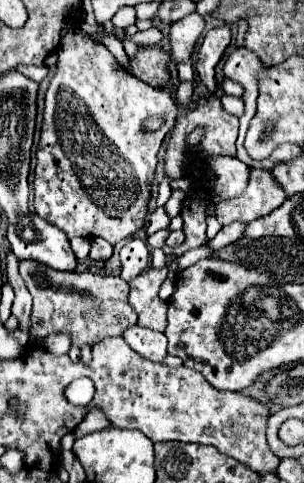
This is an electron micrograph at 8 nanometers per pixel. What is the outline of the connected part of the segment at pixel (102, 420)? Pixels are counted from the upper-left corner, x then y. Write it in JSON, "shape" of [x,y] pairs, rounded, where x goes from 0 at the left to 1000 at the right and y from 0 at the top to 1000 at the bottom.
{"shape":[[[303,843],[283,855],[283,863],[270,867],[270,876],[250,884],[243,901],[250,901],[250,909],[263,909],[263,901],[289,901],[289,896],[303,896],[316,888],[355,888],[355,884],[368,884],[368,876],[349,867],[342,851],[322,847],[322,843]]]}

